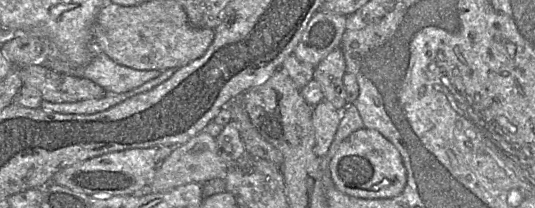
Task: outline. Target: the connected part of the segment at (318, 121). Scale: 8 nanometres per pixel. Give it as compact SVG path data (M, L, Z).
M325 100L314 106L312 110L315 131L314 152L319 157L325 157L340 124L342 111L337 110Z

